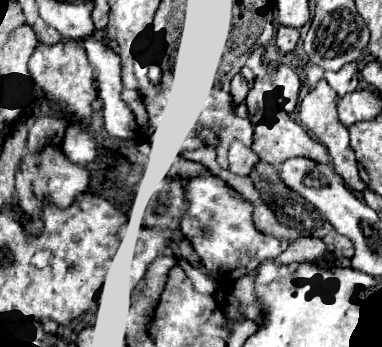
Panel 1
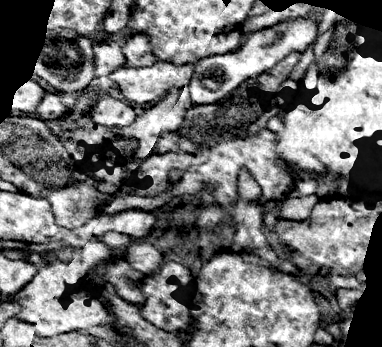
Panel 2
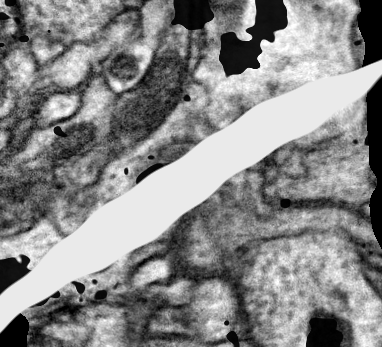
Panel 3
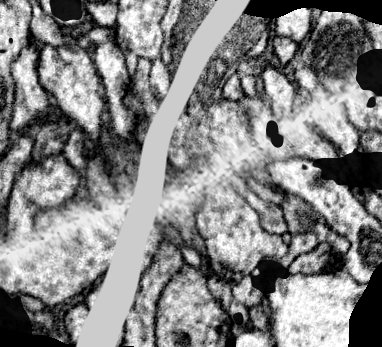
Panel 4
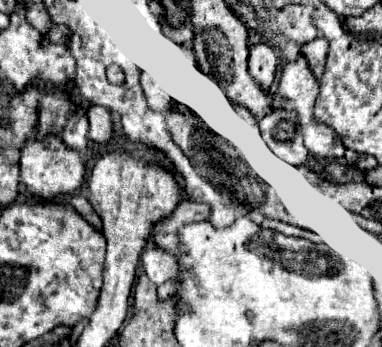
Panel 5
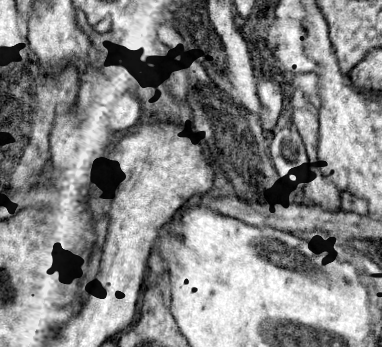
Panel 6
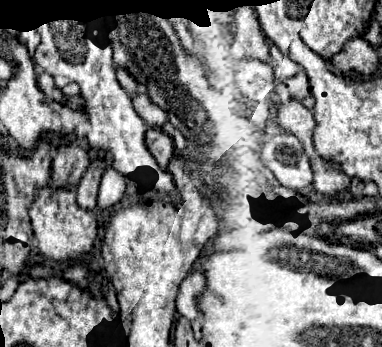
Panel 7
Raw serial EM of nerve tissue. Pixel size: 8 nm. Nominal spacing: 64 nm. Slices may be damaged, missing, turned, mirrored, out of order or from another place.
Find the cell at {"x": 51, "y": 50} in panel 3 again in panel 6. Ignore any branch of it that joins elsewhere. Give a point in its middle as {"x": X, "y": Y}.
{"x": 307, "y": 82}

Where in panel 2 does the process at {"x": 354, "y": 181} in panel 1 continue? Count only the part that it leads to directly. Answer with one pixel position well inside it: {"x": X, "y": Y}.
{"x": 141, "y": 85}

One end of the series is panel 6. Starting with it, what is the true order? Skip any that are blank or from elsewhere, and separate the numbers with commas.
6, 7, 5, 3, 2, 1, 4

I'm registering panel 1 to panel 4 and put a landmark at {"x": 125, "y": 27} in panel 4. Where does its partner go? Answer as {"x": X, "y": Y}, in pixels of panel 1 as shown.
{"x": 120, "y": 26}

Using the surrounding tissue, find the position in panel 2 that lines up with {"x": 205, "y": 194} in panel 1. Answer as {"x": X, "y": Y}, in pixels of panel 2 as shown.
{"x": 212, "y": 179}

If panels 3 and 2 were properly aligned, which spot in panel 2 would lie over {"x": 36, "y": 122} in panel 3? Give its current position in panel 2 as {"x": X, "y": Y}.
{"x": 91, "y": 114}

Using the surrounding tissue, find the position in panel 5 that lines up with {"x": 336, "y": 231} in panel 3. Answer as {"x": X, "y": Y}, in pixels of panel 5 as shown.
{"x": 98, "y": 311}

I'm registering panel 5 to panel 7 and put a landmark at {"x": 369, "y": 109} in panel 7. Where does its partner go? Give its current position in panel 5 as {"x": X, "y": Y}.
{"x": 375, "y": 83}

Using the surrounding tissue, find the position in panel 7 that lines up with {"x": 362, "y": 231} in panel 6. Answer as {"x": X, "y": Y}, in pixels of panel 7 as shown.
{"x": 372, "y": 217}

